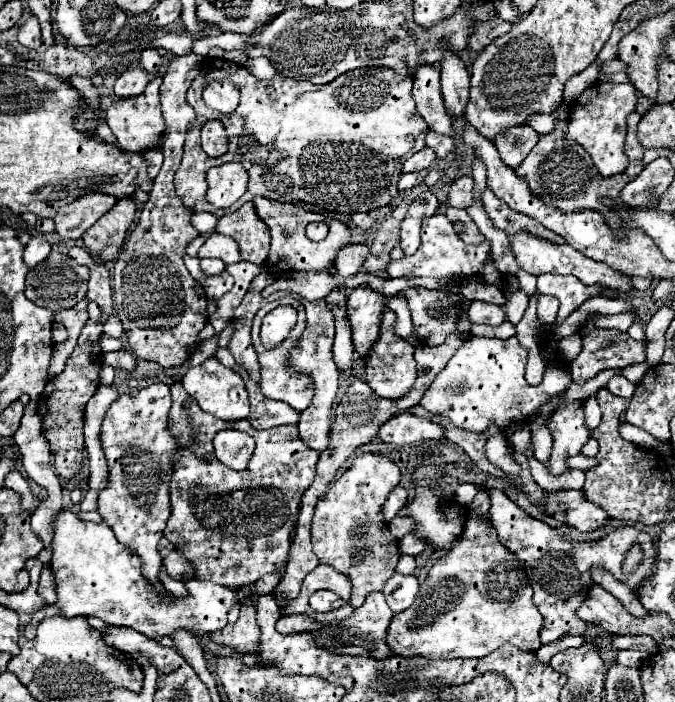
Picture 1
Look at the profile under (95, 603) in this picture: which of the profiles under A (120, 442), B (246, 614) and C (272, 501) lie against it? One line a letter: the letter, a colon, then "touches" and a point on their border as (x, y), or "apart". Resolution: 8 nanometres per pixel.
A: touches (138, 558)
B: touches (220, 629)
C: touches (215, 583)

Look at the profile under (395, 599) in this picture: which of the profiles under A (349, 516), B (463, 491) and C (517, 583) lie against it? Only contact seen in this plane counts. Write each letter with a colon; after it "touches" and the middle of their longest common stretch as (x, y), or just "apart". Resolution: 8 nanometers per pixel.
A: touches (387, 580)
B: apart
C: touches (408, 607)

